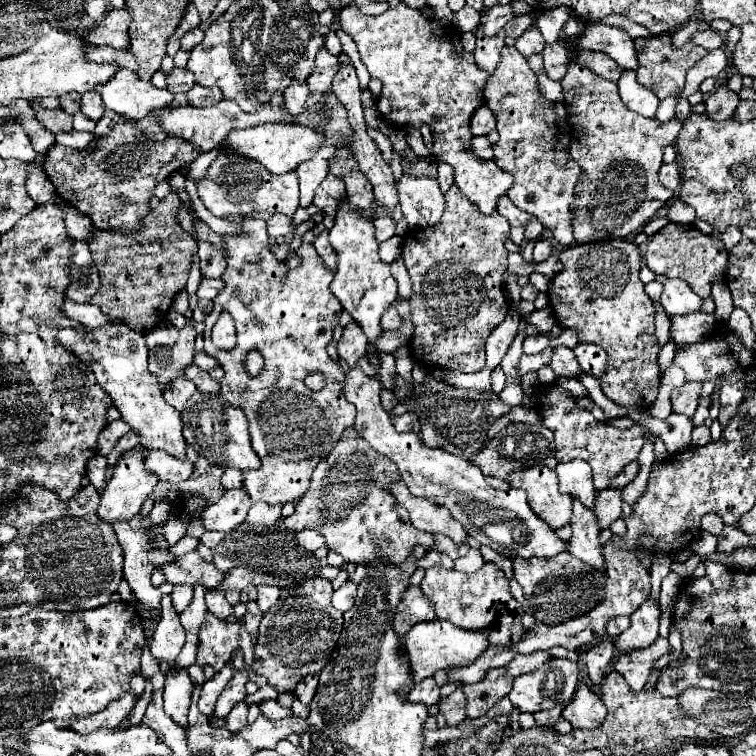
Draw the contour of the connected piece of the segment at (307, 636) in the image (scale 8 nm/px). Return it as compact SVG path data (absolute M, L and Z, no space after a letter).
M312 577L298 585L292 583L280 591L280 599L264 615L252 671L264 675L278 693L294 693L302 677L320 673L330 661L344 623L342 611L334 609L330 603L332 591L332 583L324 577Z

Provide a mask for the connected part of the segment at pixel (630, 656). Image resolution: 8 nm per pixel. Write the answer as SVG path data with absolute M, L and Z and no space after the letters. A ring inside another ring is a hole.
M658 637L656 643L652 643L648 649L630 651L630 653L622 655L622 657L614 663L614 669L624 675L624 679L628 681L628 685L630 685L634 691L640 691L640 689L646 685L648 675L650 675L654 663L656 663L660 657L670 655L670 653L672 653L672 647L670 647L668 639Z

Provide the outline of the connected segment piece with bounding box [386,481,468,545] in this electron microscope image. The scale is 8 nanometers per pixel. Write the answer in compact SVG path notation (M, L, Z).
M398 481L390 487L386 487L386 491L392 493L392 497L408 509L410 513L410 521L416 529L420 531L428 531L428 533L442 533L446 537L450 537L454 543L462 545L468 537L468 533L464 531L464 527L450 515L450 511L446 507L428 503L426 499L414 497L408 487L404 485L404 481Z

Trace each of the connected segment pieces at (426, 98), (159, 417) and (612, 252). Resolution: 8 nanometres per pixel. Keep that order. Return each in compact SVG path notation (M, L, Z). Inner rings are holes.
M400 3L386 13L378 17L364 15L356 5L348 5L340 13L340 25L342 31L348 33L360 53L362 63L370 71L370 77L382 81L382 93L378 97L378 111L382 113L384 121L404 127L412 125L420 129L422 125L428 125L432 131L432 155L436 161L446 161L456 171L456 185L458 189L474 201L482 213L492 213L496 209L498 197L506 195L506 191L512 187L512 175L504 173L500 167L496 167L494 161L484 161L478 155L470 151L470 139L474 137L470 133L470 119L474 111L482 105L482 89L488 79L480 67L476 67L476 61L472 59L472 53L462 47L462 37L450 23L438 23L436 19L428 19L420 15L418 9L408 7L406 3Z
M120 323L104 325L88 333L62 329L58 331L58 339L64 343L64 347L68 347L68 351L88 363L98 385L112 397L114 405L122 413L122 419L140 437L140 447L148 451L166 451L176 459L186 459L186 441L182 437L180 413L166 403L158 379L148 371L148 347L144 335L132 331L126 323Z
M620 239L568 247L560 253L564 271L552 279L548 291L548 299L558 323L562 323L568 329L576 329L580 341L592 341L608 353L608 367L600 377L600 385L604 395L624 409L650 407L656 401L658 387L660 387L658 363L656 363L656 355L658 355L656 325L654 325L656 311L650 297L644 293L644 283L638 279L640 259L642 257L638 247L634 243L620 241Z

